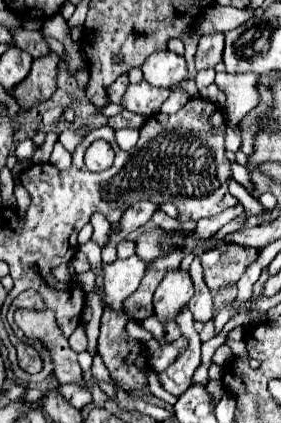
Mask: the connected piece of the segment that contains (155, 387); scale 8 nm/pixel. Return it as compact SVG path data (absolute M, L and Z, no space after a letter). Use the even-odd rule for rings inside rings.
M149 369L148 375L148 384L150 391L156 397L164 400L171 405L174 405L178 398L164 390L158 380L158 373L155 372L153 369Z

